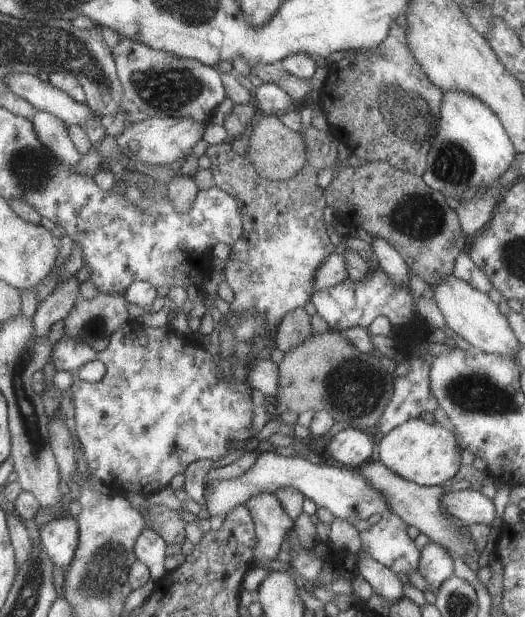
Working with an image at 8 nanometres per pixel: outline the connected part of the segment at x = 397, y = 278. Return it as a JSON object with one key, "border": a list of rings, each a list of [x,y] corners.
{"border":[[[372,237],[371,250],[378,262],[379,268],[384,274],[387,274],[395,284],[407,286],[409,284],[408,268],[397,251],[393,249],[385,240]]]}

